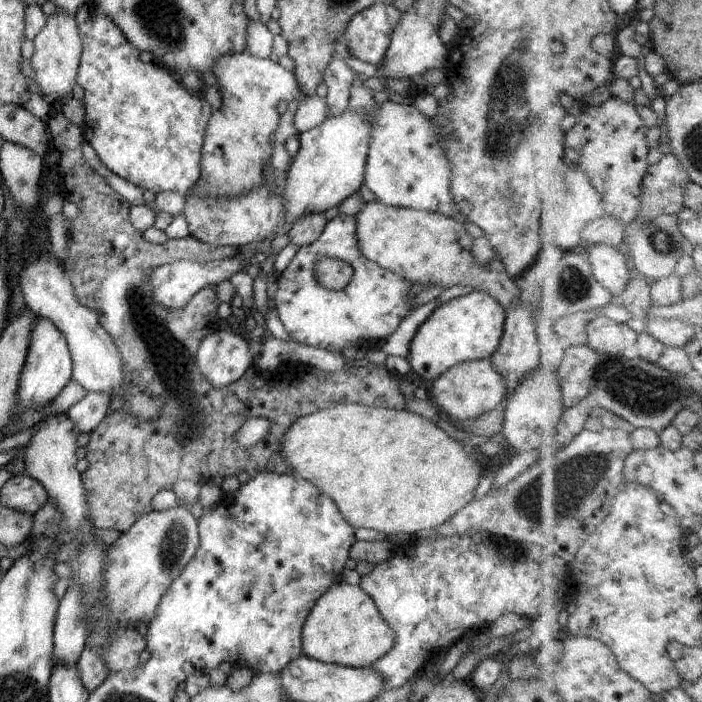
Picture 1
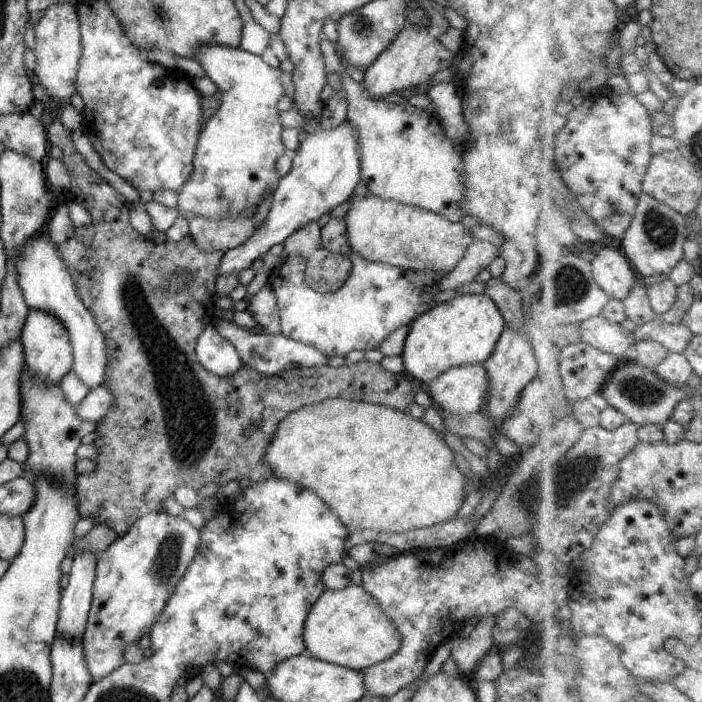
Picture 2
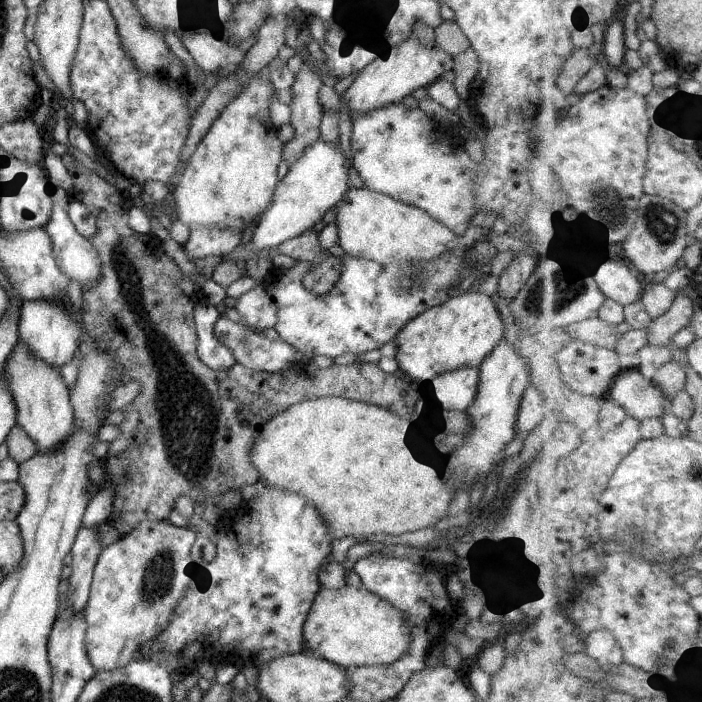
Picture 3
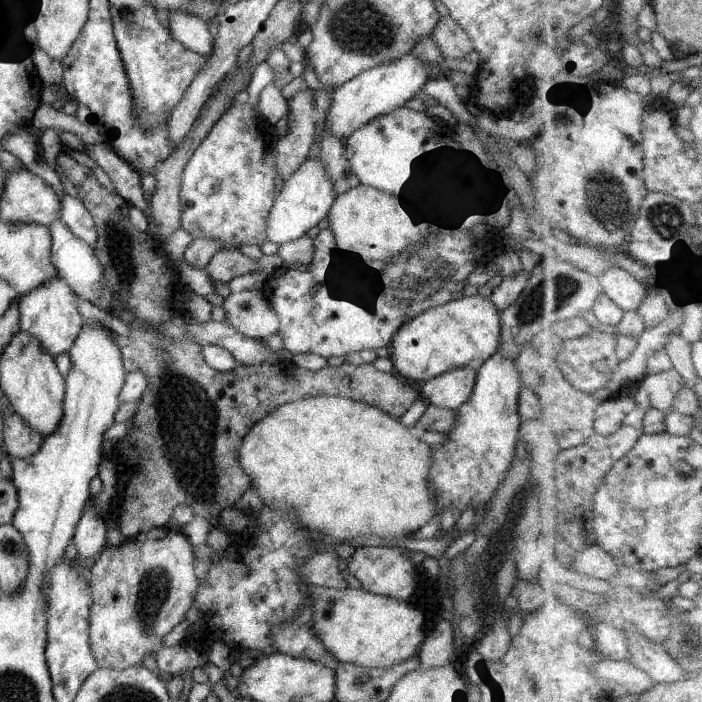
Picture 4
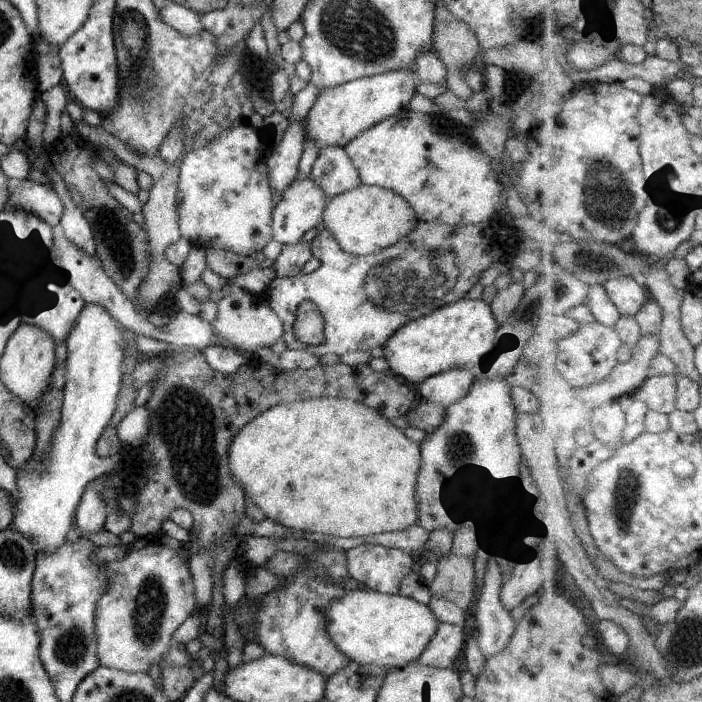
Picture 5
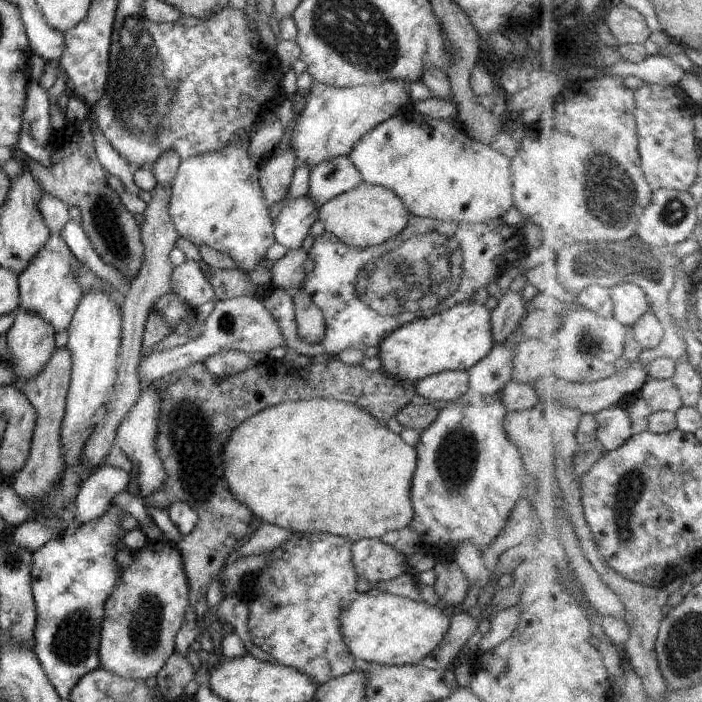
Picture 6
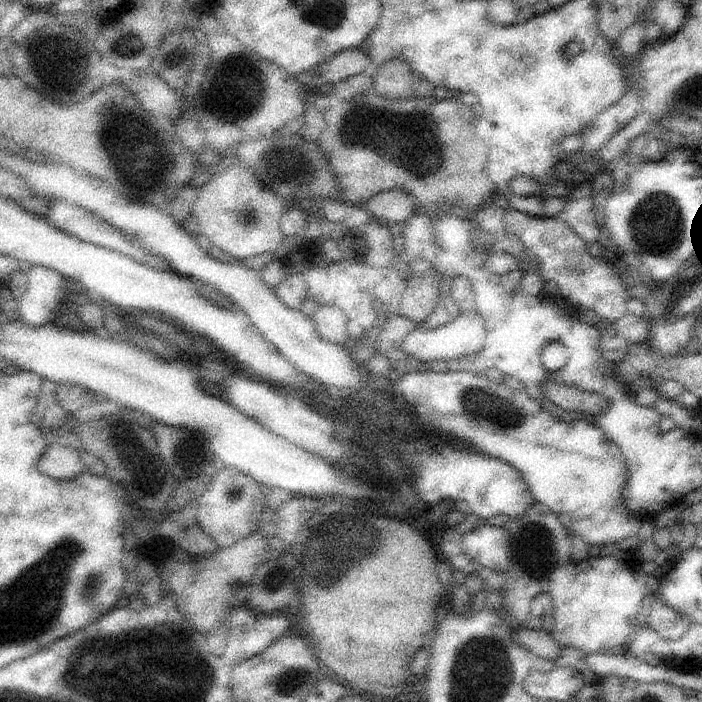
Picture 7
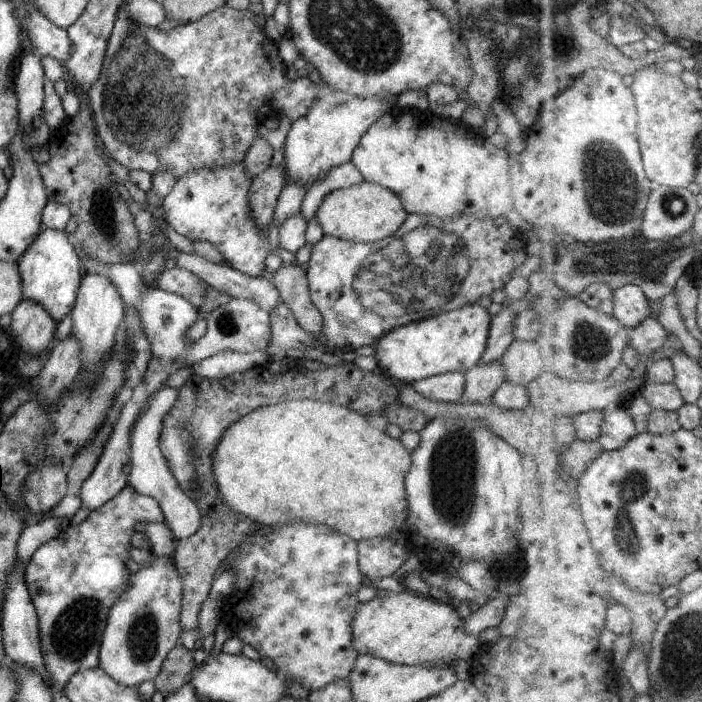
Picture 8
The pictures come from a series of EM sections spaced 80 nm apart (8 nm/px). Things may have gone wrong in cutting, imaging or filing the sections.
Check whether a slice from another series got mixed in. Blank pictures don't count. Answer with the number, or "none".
7

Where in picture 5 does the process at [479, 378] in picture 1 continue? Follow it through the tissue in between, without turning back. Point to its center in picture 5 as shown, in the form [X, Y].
[443, 389]

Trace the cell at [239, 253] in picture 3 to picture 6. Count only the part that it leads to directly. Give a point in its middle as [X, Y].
[291, 221]

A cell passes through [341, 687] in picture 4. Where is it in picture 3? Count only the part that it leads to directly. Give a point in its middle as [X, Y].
[419, 590]

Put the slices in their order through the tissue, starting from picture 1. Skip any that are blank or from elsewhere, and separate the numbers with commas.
1, 2, 3, 4, 5, 6, 8

